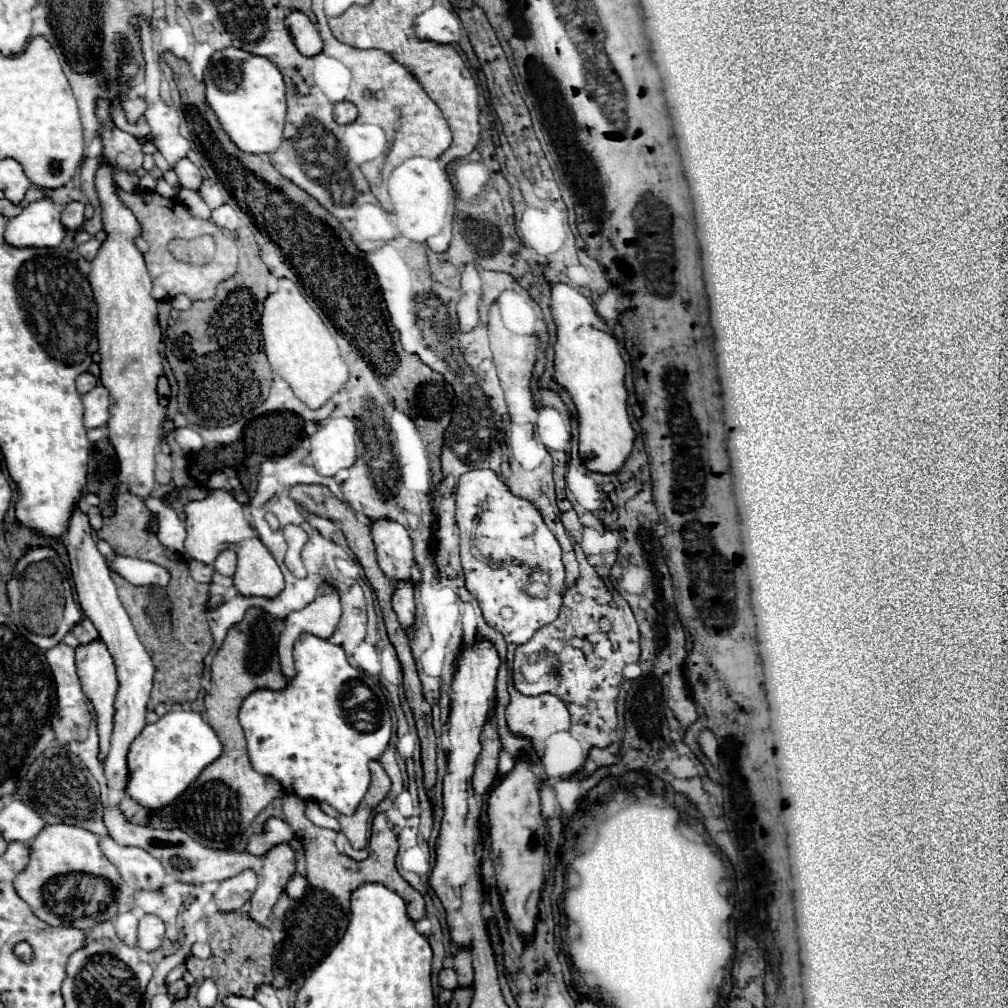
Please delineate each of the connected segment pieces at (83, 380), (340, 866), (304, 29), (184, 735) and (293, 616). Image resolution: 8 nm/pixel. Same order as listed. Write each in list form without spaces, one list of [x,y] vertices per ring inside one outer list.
[[[83,373],[77,377],[77,393],[81,393],[81,395],[91,391],[95,385],[97,385],[97,379],[91,373]]]
[[[293,795],[281,797],[283,817],[291,825],[293,835],[303,843],[307,857],[307,891],[305,895],[285,913],[285,937],[275,947],[273,959],[273,987],[281,989],[291,983],[303,985],[311,971],[331,953],[331,949],[341,941],[349,923],[349,897],[363,883],[381,883],[395,891],[407,905],[407,915],[411,921],[419,921],[425,915],[423,895],[417,893],[395,869],[397,855],[397,835],[383,813],[377,813],[371,827],[369,857],[365,861],[353,861],[347,855],[335,851],[335,833],[331,829],[321,829],[305,817],[305,801]]]
[[[293,11],[287,19],[285,19],[285,25],[293,37],[293,43],[295,47],[307,55],[307,57],[315,57],[323,51],[323,39],[319,35],[319,29],[317,25],[311,23],[311,19],[301,13],[301,11]]]
[[[177,704],[157,723],[147,725],[131,745],[127,795],[149,809],[161,809],[173,803],[219,755],[221,741],[207,723],[205,709],[198,713]]]
[[[321,585],[317,597],[313,603],[309,603],[301,611],[291,611],[285,619],[285,629],[281,631],[279,639],[279,661],[281,671],[287,679],[295,677],[293,667],[293,643],[301,633],[317,635],[321,639],[329,639],[339,623],[341,617],[341,605],[339,605],[339,593],[331,585]]]

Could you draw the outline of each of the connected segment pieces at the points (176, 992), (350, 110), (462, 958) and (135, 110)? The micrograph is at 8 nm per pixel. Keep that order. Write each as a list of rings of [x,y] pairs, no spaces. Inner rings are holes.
[[[183,979],[175,981],[175,983],[169,987],[169,997],[171,997],[171,999],[181,999],[181,997],[187,997],[187,993],[189,993],[189,985],[187,985]]]
[[[343,101],[343,103],[335,105],[333,115],[335,115],[335,121],[339,125],[347,125],[347,123],[353,123],[357,119],[357,107],[349,101]]]
[[[469,949],[455,953],[455,973],[459,979],[459,987],[471,987],[473,983],[473,967],[471,967],[471,953]]]
[[[123,97],[121,103],[123,103],[123,109],[127,111],[129,121],[137,121],[137,117],[141,117],[141,115],[145,113],[145,109],[147,109],[145,99],[141,99],[141,97],[135,97],[135,99],[127,99],[127,97]]]

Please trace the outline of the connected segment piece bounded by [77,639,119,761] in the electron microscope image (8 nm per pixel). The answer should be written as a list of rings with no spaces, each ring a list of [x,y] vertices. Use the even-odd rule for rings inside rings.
[[[101,639],[77,647],[77,675],[81,689],[85,697],[93,703],[95,715],[97,715],[97,733],[99,733],[99,761],[105,761],[107,751],[109,751],[109,741],[111,741],[111,731],[113,731],[113,715],[115,715],[115,693],[119,687],[119,681],[115,677],[115,665],[113,657],[109,657],[109,651],[105,649],[105,643]]]

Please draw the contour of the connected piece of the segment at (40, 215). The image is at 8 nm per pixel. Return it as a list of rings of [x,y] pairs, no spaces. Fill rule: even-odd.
[[[43,199],[29,203],[17,217],[7,221],[5,241],[15,249],[25,247],[57,247],[65,237],[61,211],[51,201]]]

